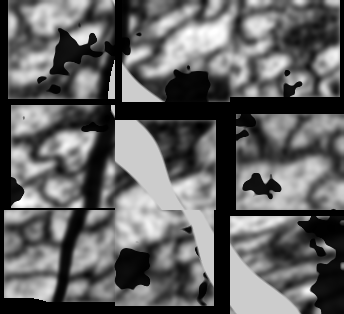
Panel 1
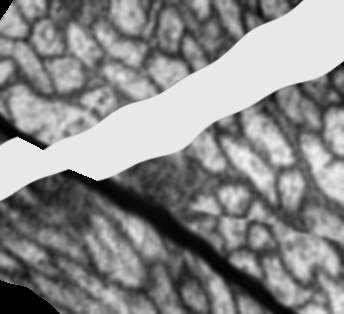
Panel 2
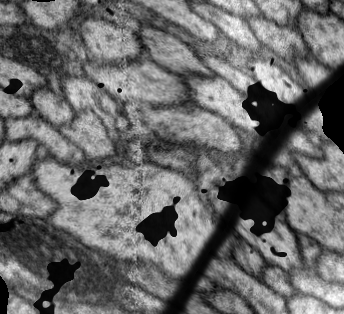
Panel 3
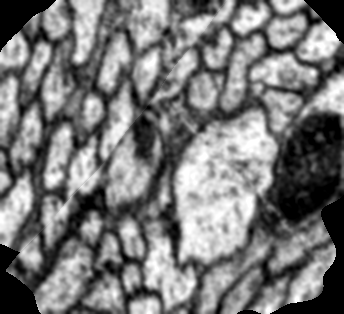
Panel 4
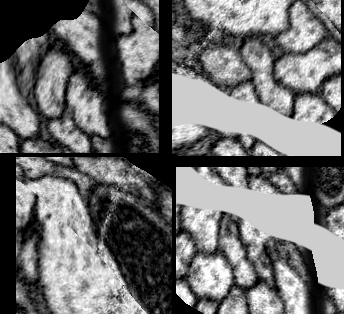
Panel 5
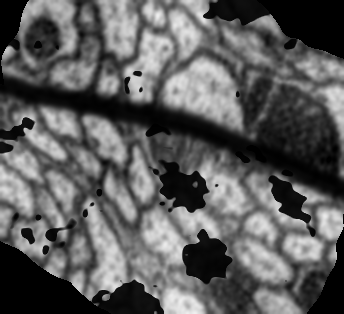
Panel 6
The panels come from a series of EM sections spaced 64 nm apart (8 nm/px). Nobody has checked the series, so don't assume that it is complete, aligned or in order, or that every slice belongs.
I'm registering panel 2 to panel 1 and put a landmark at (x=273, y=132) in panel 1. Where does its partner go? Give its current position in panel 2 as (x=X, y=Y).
(x=64, y=78)

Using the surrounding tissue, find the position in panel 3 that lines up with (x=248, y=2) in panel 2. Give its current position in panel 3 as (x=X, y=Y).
(x=240, y=2)

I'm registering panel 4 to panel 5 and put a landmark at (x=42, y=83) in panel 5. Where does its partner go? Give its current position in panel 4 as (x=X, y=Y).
(x=18, y=268)

